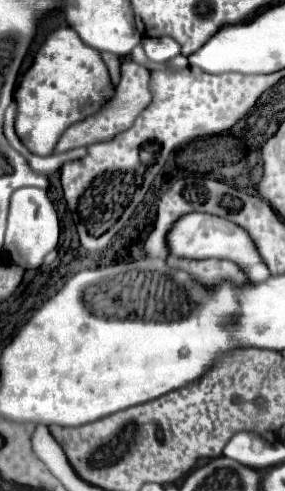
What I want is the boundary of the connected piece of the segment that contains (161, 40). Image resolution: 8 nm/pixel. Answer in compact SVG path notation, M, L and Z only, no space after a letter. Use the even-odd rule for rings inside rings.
M144 37L142 49L144 49L146 57L154 63L164 63L164 61L170 61L176 55L180 55L180 45L172 37L158 37L158 39Z

